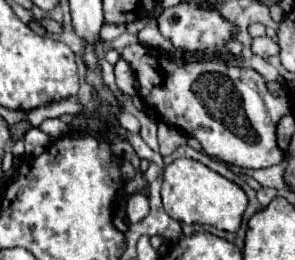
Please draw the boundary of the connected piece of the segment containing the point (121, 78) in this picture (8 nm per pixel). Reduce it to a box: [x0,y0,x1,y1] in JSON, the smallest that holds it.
[114,59,136,95]

